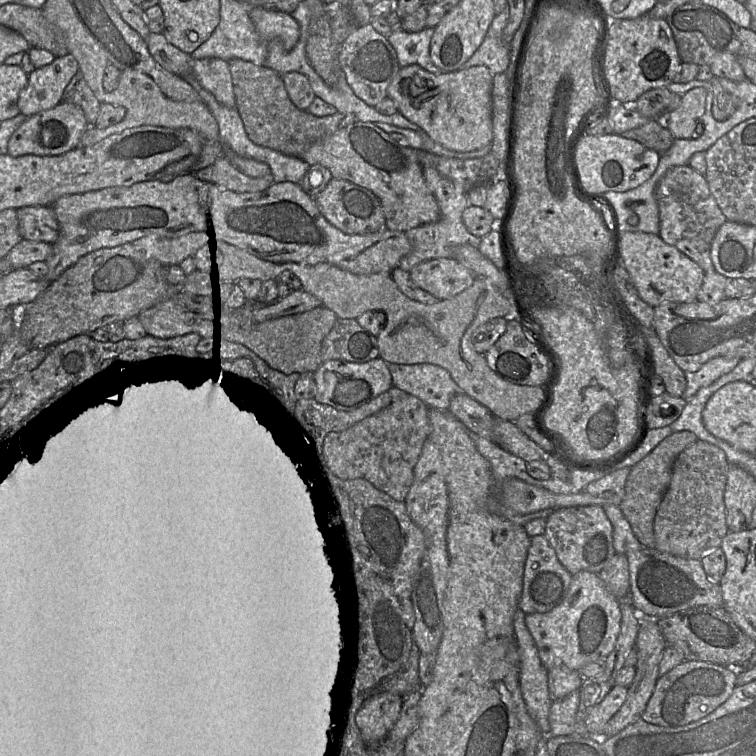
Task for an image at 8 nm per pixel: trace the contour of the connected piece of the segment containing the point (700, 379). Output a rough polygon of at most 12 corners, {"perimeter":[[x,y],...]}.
{"perimeter":[[716,357],[685,372],[690,399],[700,388],[732,371],[739,358]]}

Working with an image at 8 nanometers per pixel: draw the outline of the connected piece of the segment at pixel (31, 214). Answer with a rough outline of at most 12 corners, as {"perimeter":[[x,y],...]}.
{"perimeter":[[52,206],[17,209],[24,240],[54,244],[59,224]]}

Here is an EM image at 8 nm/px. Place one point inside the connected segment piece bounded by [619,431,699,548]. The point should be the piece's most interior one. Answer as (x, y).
(649, 479)

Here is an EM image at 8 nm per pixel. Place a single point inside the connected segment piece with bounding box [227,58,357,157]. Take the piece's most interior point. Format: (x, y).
(270, 119)

